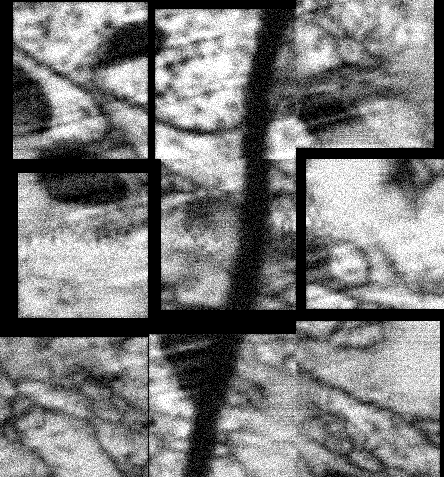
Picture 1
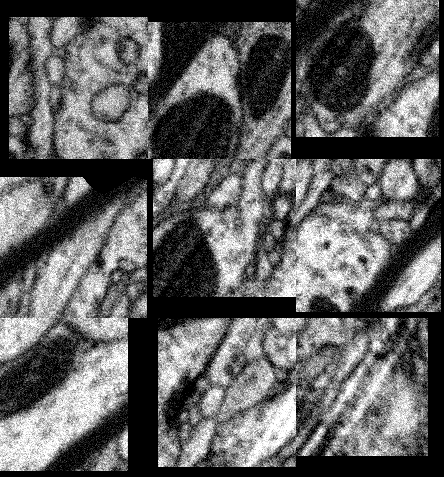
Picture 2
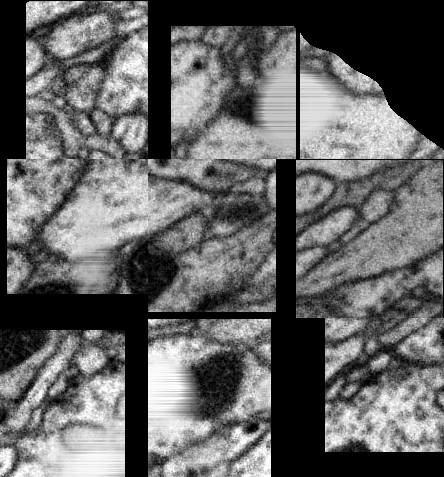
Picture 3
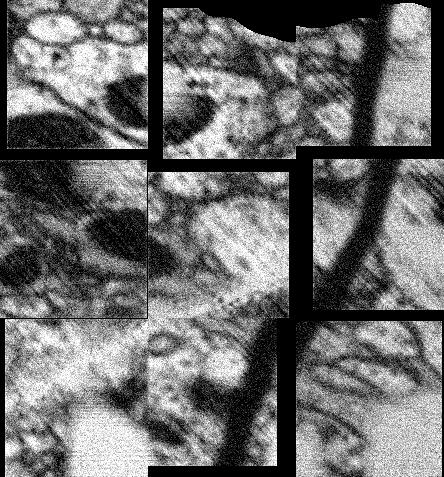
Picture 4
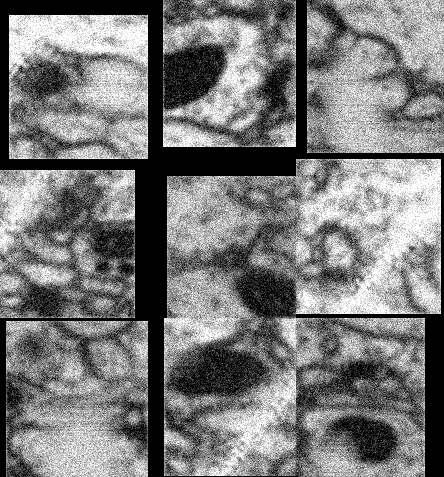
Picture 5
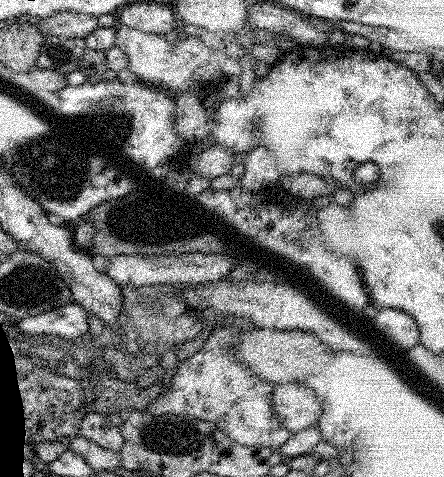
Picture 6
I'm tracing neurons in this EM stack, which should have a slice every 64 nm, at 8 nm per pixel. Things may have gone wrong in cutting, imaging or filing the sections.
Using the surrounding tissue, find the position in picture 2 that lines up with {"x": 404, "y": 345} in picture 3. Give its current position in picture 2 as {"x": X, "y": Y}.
{"x": 290, "y": 176}

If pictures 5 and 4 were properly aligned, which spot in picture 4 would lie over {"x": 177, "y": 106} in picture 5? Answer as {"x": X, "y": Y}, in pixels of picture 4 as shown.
{"x": 143, "y": 128}

